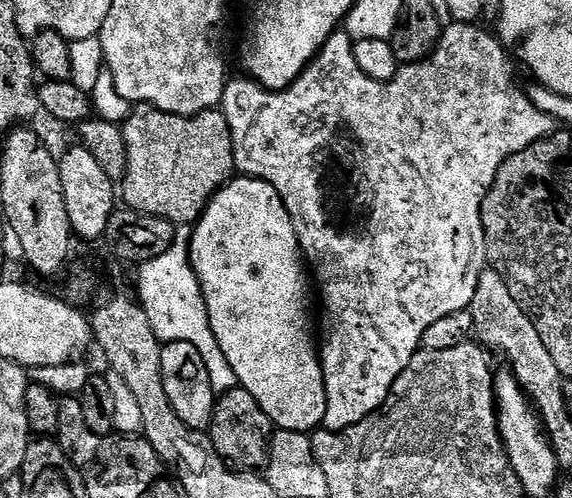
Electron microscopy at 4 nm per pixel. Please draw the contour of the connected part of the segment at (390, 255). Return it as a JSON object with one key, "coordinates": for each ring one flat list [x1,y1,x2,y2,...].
{"coordinates":[[450,23,442,29,442,38,438,42,437,48,430,53,429,57,415,64,404,64,399,67,398,72,391,80,373,80,368,78,368,74,364,74,364,70,360,70,360,66,356,62,356,54,354,53,355,41,350,39,349,34,344,30,332,33,326,40,326,45,319,50,318,55,308,65,302,73,296,78,296,82,289,84,287,88,282,88,279,92,272,92,269,88,263,88,261,84,249,78,241,78,242,80,231,79,227,83,224,94,222,95,222,103,220,111,224,114,224,118,230,127,232,134,232,146,234,147,234,166,241,175,255,176,258,180,268,182,272,186,276,186,276,194,280,194,280,198,284,202,284,206,288,210,288,214,294,223,294,229,298,235,298,244,302,248,302,254,305,263,312,269,313,279,316,281,316,288,322,291,322,340,320,336,320,355,322,358,322,369,324,370,324,386,326,387,326,413,322,419,325,431,339,432,348,426,356,426,364,418,368,418,378,409,388,398,388,394,392,390,392,386,396,382,396,378,400,378,400,374,408,366,408,362,412,362,412,358,418,351,424,338,424,330,428,330,428,326,432,326,432,322,436,322,439,318,444,318,448,314,456,314,457,312,465,312,469,309,472,298,476,298,476,282,480,282,480,274,487,271,488,261,486,259,486,239,484,238,484,226,482,225,482,203,488,194,488,190,492,186,492,182,496,178,496,174,500,170,500,166,511,156,520,150,524,150,528,146,532,146,538,140,543,140,555,131,556,122,548,114,544,114,540,110,536,110,534,103,530,101,529,95,525,91,518,89,518,80,514,77,515,61,512,59,511,53,505,44,497,35,494,36,490,32,482,29,481,23,473,24,455,24]]}

